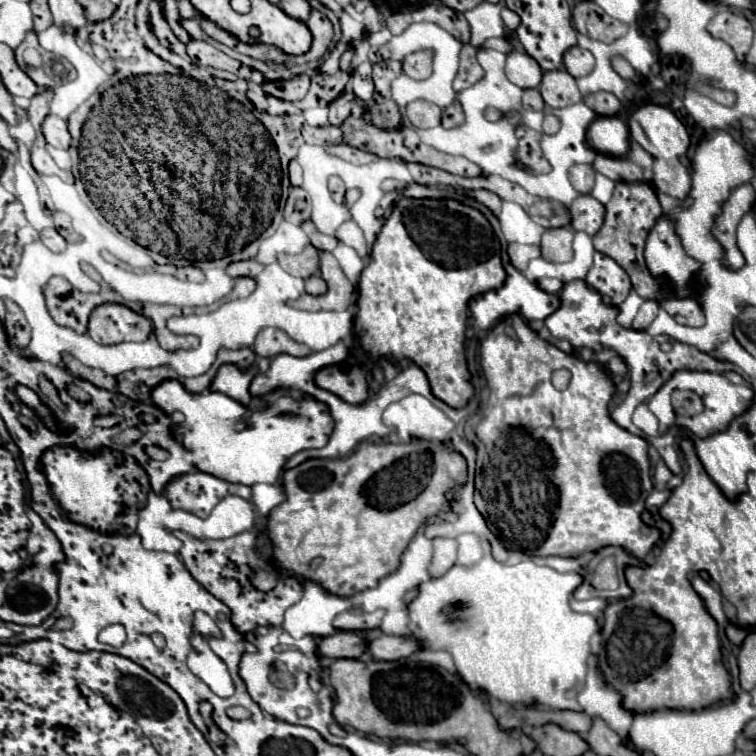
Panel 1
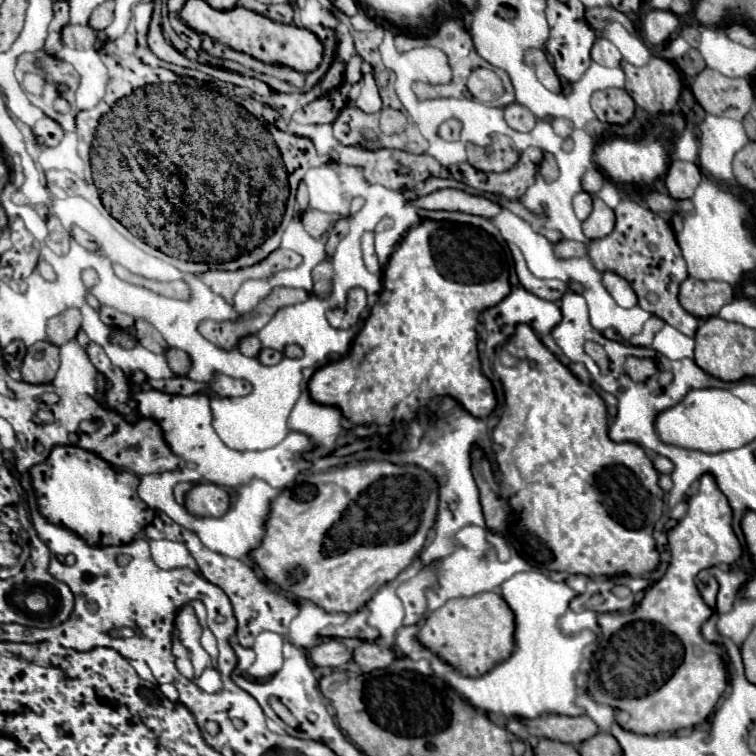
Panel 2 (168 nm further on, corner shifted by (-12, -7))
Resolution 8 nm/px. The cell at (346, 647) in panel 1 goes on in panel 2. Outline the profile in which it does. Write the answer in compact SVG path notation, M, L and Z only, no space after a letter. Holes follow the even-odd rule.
M330 639L308 649L308 655L310 661L318 667L340 667L352 661L352 651L338 639Z

